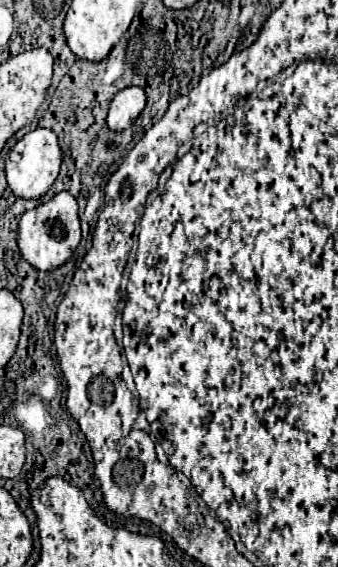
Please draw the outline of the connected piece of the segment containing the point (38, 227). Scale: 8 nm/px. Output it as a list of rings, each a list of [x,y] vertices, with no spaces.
[[[69,192],[55,194],[49,202],[37,204],[33,210],[27,210],[17,228],[17,242],[21,256],[37,270],[55,270],[63,266],[75,252],[81,242],[81,228],[79,228],[79,214],[77,214],[77,200]]]

